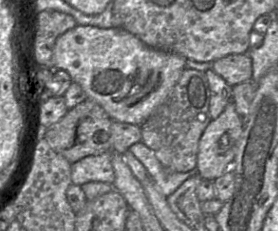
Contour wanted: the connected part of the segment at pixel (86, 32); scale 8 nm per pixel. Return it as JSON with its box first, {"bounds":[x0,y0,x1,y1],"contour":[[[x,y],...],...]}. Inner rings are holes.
{"bounds":[53,25,187,126],"contour":[[[76,25],[60,35],[53,49],[54,69],[68,72],[88,98],[96,101],[112,118],[141,126],[165,101],[186,68],[187,58],[154,49],[122,28]]]}

